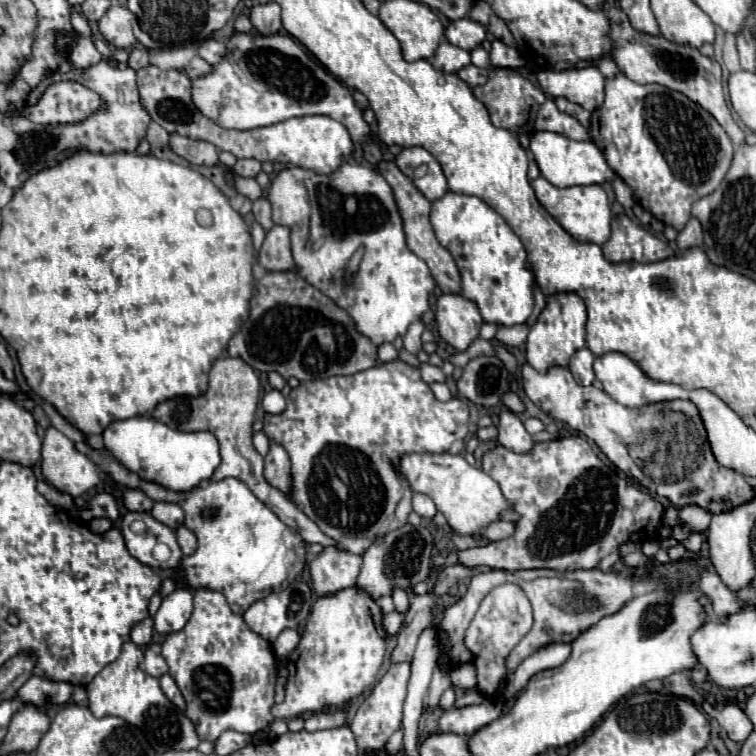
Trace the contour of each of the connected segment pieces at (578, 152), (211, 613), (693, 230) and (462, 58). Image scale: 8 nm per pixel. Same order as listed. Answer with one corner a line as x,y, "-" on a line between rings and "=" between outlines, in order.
541,131
531,139
533,157
541,169
541,175
555,187
573,187
573,185
601,185
611,181
615,171
607,165
603,151
591,141
573,141
559,133
=
197,589
193,593
193,605
195,609
187,625
177,633
167,635
161,649
161,655
169,665
169,675
175,679
177,687
181,689
187,701
185,715
193,721
199,739
207,739
207,741
219,739
219,735
227,729
249,733
249,735
263,731
273,721
271,707
275,705
273,687
275,687
277,657
271,645
265,639
261,639
257,633
253,633
241,615
235,615
231,611
231,607
227,605
225,597
219,591
=
689,219
689,223
685,225
683,231
679,231
677,235
677,247
683,249
691,249
691,247
703,247
703,231
697,219
=
443,41
433,57
433,67
445,73
457,73
459,69
471,65
471,53
463,51
461,47
451,45
449,41

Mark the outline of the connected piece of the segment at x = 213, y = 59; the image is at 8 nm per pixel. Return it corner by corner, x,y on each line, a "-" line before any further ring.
207,39
199,47
199,55
205,61
209,61
211,65
217,65
219,59
223,59
223,55
225,55
225,45
219,43
219,41
215,41
215,39

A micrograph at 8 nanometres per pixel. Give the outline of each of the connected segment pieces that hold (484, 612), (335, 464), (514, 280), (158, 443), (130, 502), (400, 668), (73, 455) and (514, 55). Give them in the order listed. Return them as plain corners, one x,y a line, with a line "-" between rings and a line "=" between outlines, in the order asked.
511,583
499,585
495,587
479,605
479,611
475,615
475,619
471,621
467,635
465,635
465,645
467,649
475,655
475,667
477,667
477,689
487,697
493,699
497,695
499,685
505,681
507,669
505,669
505,657
509,655
509,651
521,641
523,635
527,635
527,631
533,625
533,617
531,617
531,605
525,597
525,593
=
391,361
391,363
383,363
379,367
371,367
367,371
359,371
355,375
345,375
345,377
331,377
331,379
315,379
315,381
307,381
301,383
297,389
291,391
291,395
287,397
287,409
281,415
265,415
265,423
263,423
263,433
271,439
281,443
291,459
291,497
293,503
311,519
319,525
319,529
333,537
339,547
343,547
349,553
357,553
363,555
365,549
371,545
371,541
375,541
379,535
387,533
389,521
393,521
395,517
395,507
401,501
403,495
411,495
409,483
401,477
401,473
397,473
395,469
395,459
399,457
399,453
443,453
451,447
451,443
455,439
465,439
467,437
467,423
469,423
469,407
467,401
463,399
451,399
447,403
441,403
435,399
431,387
427,383
423,383
419,369
409,367
405,363
=
447,191
443,199
433,203
431,225
439,243
453,255
461,271
461,295
477,305
483,321
495,325
525,323
535,305
535,273
529,267
521,239
505,219
475,195
=
139,415
123,421
113,421
103,431
103,443
107,451
129,471
137,473
141,479
161,483
173,491
189,491
203,479
211,479
221,463
219,443
209,431
175,431
165,423
159,423
151,415
=
123,489
123,503
129,511
145,511
149,513
153,507
153,501
139,489
=
391,663
389,669
383,673
379,683
373,687
373,691
365,697
365,701
355,711
355,717
351,721
351,731
357,739
359,751
365,749
381,749
387,739
401,727
403,717
403,701
407,695
407,681
409,681
409,663
=
55,427
47,429
47,435
43,439
43,451
41,451
41,469
43,469
43,477
47,479
47,483
51,483
55,489
71,495
71,497
81,497
87,495
89,491
93,491
99,483
99,467
95,465
95,461
81,453
73,441
69,441
61,431
57,431
=
495,39
491,43
491,65
493,67
509,67
509,69
521,69
525,65
523,57
519,55
517,49
507,47
505,43
499,43
499,39

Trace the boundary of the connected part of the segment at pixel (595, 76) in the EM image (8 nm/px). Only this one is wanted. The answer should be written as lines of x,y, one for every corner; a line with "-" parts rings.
597,67
567,69
567,71
539,71
537,81
545,95
565,97
587,111
595,111
605,99
605,77

